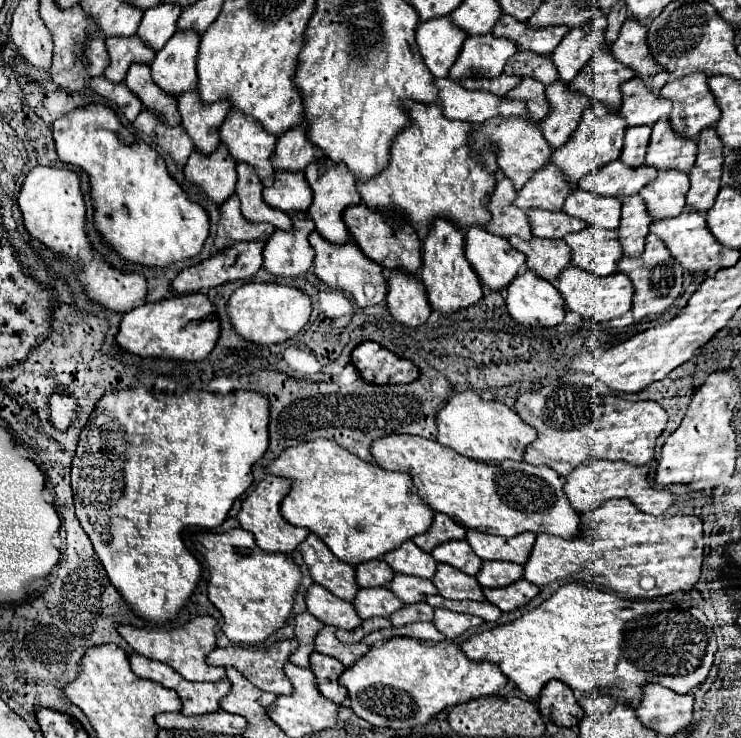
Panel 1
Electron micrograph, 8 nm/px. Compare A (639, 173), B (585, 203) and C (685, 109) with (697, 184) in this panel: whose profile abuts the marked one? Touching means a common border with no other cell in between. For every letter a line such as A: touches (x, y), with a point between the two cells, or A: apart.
A: apart
B: apart
C: touches (705, 129)

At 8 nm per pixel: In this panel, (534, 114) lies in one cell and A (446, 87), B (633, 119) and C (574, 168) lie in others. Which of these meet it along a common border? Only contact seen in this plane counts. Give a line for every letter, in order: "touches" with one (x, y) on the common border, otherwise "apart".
A: touches (518, 101)
B: apart
C: apart

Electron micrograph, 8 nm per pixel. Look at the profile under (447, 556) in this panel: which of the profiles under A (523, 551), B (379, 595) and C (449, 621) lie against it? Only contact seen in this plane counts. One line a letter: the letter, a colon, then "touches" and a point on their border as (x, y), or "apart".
A: touches (473, 550)
B: apart
C: apart

